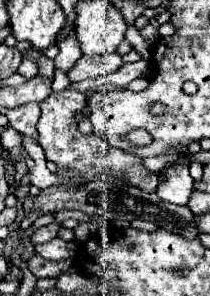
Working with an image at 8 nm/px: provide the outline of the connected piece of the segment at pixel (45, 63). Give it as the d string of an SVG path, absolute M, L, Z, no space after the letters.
M41 51L25 53L25 57L33 57L39 61L39 77L53 77L53 61L49 61Z

